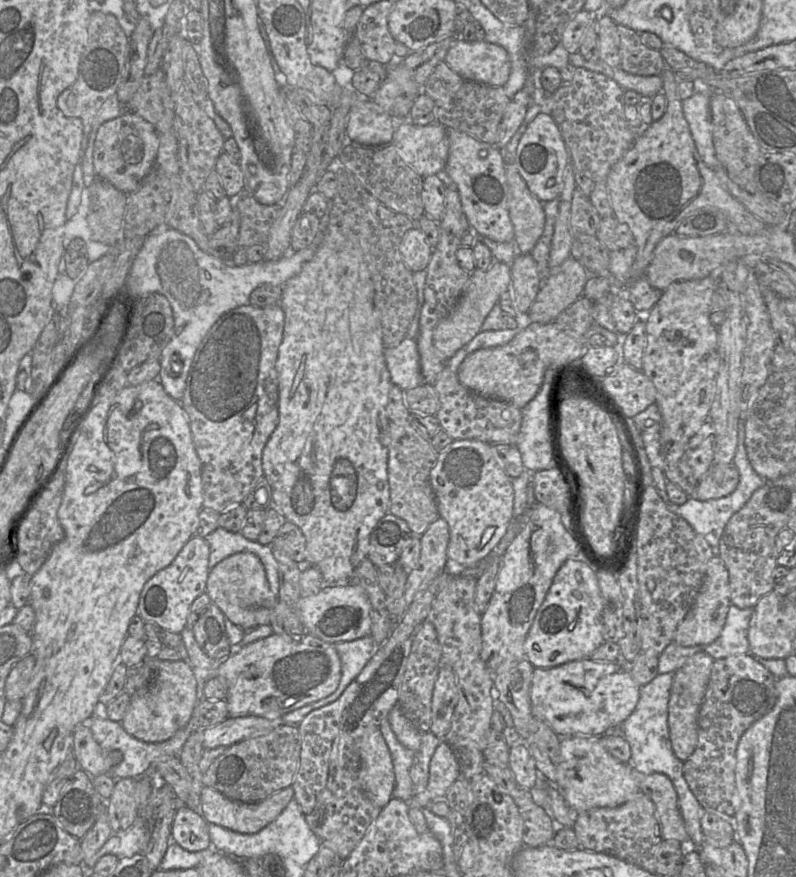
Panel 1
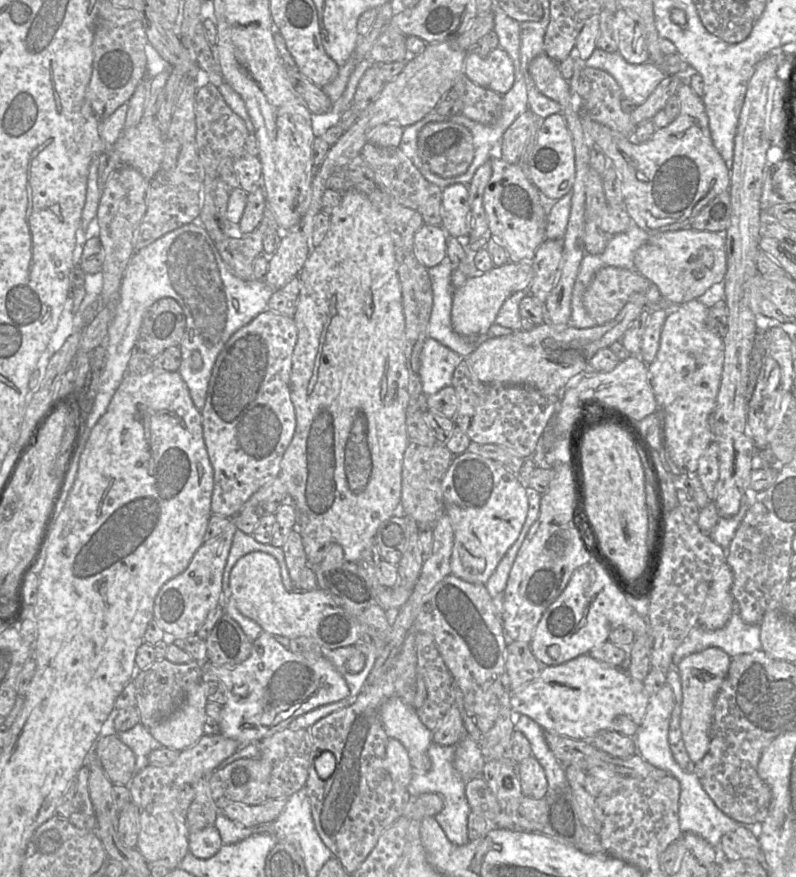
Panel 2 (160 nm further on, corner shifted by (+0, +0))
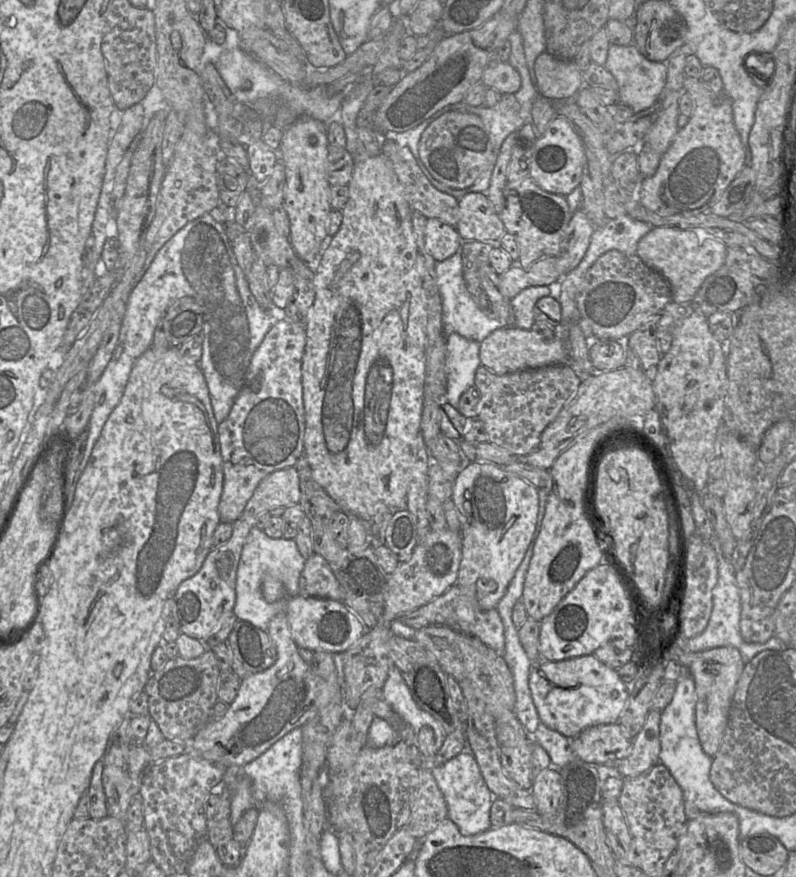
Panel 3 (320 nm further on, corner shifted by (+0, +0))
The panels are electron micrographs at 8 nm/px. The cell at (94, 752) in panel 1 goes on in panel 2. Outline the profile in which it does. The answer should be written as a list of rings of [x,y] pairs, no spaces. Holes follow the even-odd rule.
[[[117,734],[99,736],[95,750],[102,767],[113,784],[129,785],[135,769],[135,754]]]

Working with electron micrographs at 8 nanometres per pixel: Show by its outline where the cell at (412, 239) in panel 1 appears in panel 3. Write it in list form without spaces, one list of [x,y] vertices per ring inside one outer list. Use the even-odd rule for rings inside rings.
[[[426,218],[425,249],[436,262],[453,256],[465,242],[451,225],[436,218]]]

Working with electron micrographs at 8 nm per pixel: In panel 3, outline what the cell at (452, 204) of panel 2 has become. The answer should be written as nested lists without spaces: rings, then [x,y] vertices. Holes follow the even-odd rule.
[[[468,193],[458,200],[458,206],[460,219],[456,230],[464,241],[488,242],[492,246],[499,246],[499,241],[507,232],[493,204],[484,194]]]

